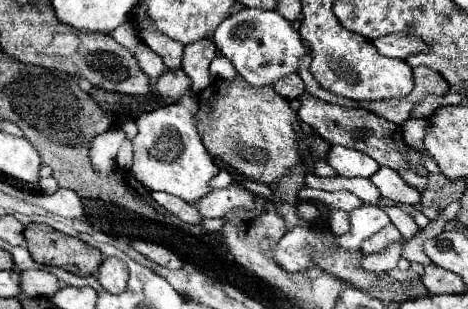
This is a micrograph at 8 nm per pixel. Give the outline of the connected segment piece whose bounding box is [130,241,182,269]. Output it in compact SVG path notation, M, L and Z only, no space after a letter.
M132 241L130 243L138 253L142 253L144 257L148 257L150 261L166 267L166 269L180 269L182 267L182 259L178 255L174 255L170 249L156 245L156 243L148 243L148 241Z

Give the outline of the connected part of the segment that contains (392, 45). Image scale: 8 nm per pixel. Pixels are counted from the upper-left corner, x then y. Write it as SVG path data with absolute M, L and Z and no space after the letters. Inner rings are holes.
M384 35L372 41L376 51L384 57L396 57L396 59L406 59L408 55L414 53L424 53L424 41L412 35Z

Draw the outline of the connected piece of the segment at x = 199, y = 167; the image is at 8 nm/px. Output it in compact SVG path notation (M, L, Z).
M184 95L182 103L164 105L136 119L138 135L132 139L134 145L134 165L132 173L136 181L146 185L150 191L166 191L188 203L198 201L202 195L210 193L208 181L218 175L218 165L204 149L200 133L196 129L198 99L194 95Z

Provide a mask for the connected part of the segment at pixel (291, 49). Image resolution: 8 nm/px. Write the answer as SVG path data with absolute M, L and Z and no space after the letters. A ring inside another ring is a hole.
M244 7L242 11L230 15L218 25L212 41L218 51L232 61L236 73L244 77L244 81L248 81L252 87L272 87L278 79L296 73L300 59L306 55L306 47L294 25L286 21L278 11L266 9Z

